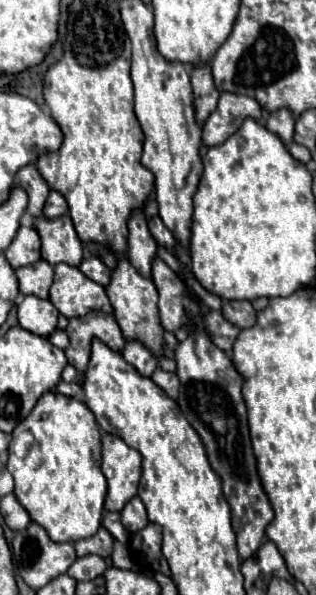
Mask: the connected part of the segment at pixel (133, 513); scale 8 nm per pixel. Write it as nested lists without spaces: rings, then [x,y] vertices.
[[[133,497],[131,501],[127,501],[127,505],[123,507],[121,511],[121,523],[123,527],[129,531],[129,533],[135,533],[135,531],[141,531],[149,519],[147,519],[147,511],[145,511],[145,505],[139,497]]]

